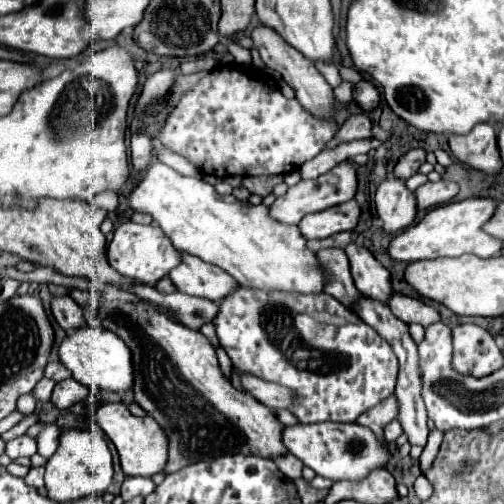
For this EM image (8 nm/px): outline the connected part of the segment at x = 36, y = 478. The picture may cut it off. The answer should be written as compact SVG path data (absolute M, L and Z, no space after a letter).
M31 467L29 469L29 473L25 475L24 481L27 485L31 485L35 489L39 489L39 487L43 487L43 467Z

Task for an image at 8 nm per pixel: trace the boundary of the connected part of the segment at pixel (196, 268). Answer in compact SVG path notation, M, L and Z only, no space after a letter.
M181 253L181 263L171 269L169 279L173 281L177 291L195 297L207 297L215 303L221 301L221 297L229 295L229 291L233 291L233 285L237 283L217 265L205 263L191 253Z

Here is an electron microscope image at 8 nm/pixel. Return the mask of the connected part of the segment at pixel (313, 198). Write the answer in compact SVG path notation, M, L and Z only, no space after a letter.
M339 163L335 165L331 171L327 171L325 175L313 179L313 181L299 181L295 187L289 187L289 191L281 197L275 199L275 203L269 209L269 217L273 217L279 223L287 223L287 225L297 225L297 221L301 221L303 215L309 213L319 213L325 211L329 207L341 205L345 201L351 201L355 197L357 191L357 175L355 175L355 167L351 163Z

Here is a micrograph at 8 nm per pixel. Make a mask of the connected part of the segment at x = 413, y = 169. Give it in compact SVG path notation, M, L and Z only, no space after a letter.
M413 149L407 155L403 155L399 159L399 163L395 165L395 177L407 181L409 177L413 177L419 171L419 167L423 163L425 163L425 151L423 149Z

